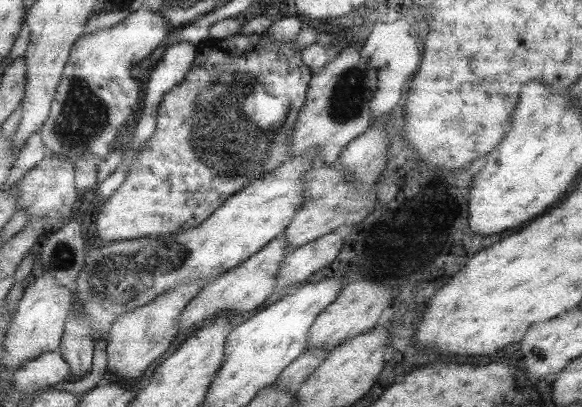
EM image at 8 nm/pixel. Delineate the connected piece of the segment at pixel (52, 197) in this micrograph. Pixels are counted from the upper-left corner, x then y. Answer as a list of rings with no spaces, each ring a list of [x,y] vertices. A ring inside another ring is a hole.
[[[48,153],[42,161],[31,171],[25,173],[17,183],[17,198],[19,198],[18,208],[27,208],[27,214],[30,216],[43,217],[42,240],[52,235],[58,228],[64,226],[67,222],[76,217],[76,208],[78,207],[79,192],[75,186],[75,171],[72,162],[61,160],[55,154]]]

